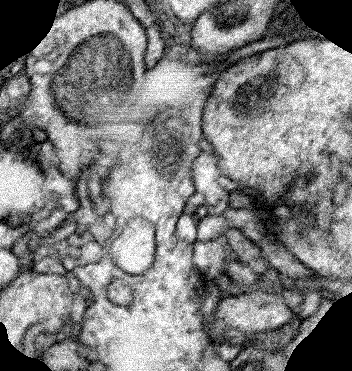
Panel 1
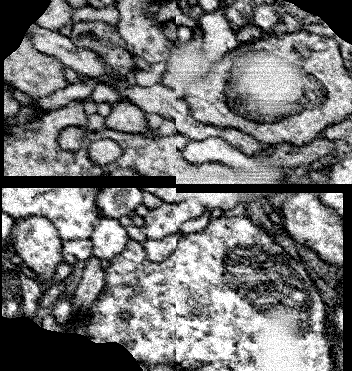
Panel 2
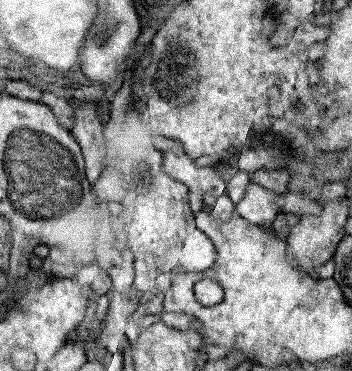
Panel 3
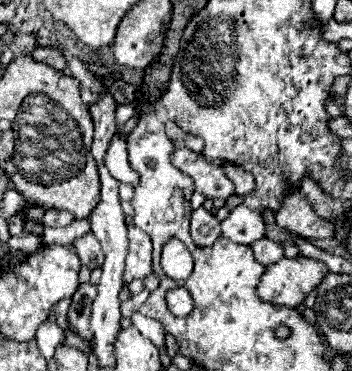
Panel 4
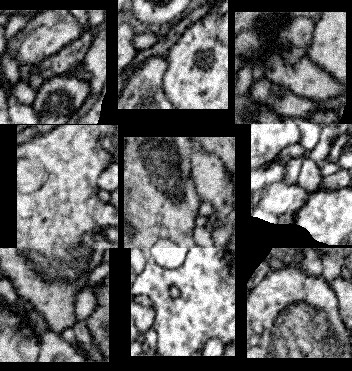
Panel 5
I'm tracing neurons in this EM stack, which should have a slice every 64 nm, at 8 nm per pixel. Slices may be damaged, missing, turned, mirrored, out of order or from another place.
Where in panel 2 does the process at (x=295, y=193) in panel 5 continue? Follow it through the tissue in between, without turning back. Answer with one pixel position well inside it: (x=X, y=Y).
(x=57, y=13)

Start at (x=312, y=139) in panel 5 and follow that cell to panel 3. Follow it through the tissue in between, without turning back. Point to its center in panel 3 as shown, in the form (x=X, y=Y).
(x=94, y=283)

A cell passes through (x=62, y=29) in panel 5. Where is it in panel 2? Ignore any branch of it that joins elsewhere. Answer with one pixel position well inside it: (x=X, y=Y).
(x=38, y=246)

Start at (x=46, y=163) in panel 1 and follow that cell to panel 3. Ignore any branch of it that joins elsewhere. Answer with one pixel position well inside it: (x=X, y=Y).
(x=61, y=256)

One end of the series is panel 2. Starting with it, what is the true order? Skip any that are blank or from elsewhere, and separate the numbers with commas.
2, 4, 3, 1, 5

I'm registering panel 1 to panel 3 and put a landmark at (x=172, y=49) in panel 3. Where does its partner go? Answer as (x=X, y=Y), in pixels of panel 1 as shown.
(x=274, y=72)

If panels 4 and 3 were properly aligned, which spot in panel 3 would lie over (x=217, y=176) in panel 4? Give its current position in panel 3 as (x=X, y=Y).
(x=207, y=178)

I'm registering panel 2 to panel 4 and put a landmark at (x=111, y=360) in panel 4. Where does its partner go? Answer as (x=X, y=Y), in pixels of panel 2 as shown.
(x=48, y=46)

